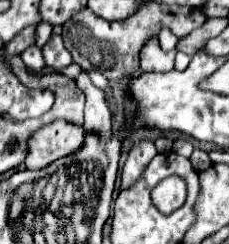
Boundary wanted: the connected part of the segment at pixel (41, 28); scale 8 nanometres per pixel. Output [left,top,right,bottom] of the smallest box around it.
[35,21,53,47]

